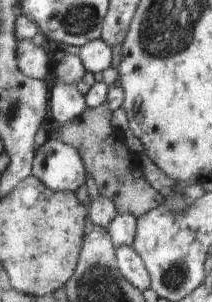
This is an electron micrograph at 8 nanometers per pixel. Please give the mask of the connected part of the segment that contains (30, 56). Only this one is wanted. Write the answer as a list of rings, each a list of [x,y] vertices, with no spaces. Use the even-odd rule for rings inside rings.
[[[18,41],[17,66],[26,77],[44,81],[48,77],[48,56],[31,41]]]

